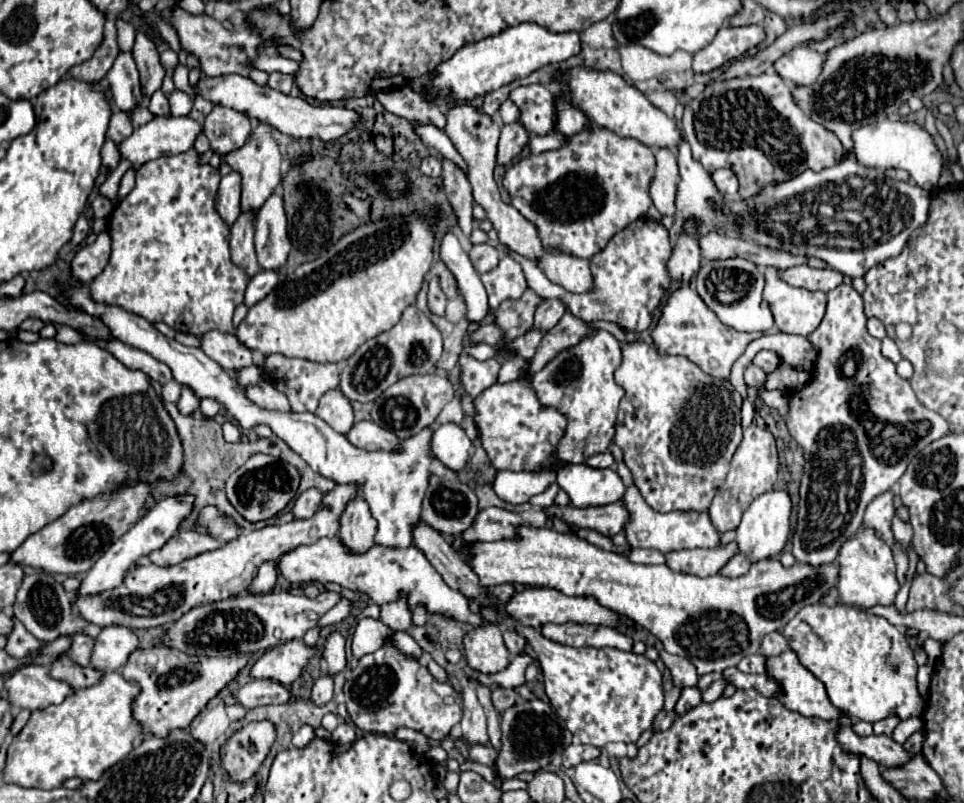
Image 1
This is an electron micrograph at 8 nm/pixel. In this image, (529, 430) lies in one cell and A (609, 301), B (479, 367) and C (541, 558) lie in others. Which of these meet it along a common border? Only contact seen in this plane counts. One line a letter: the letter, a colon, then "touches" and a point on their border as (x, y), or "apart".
A: apart
B: touches (485, 390)
C: apart

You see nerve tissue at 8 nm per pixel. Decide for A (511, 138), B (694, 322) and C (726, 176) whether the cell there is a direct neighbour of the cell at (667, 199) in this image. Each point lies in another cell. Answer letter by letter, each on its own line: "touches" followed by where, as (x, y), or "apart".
A: apart
B: apart
C: apart

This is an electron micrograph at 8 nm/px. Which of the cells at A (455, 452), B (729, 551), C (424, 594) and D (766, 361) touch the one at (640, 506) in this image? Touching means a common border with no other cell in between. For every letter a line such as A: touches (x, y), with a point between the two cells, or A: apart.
A: apart
B: touches (693, 548)
C: apart
D: apart

